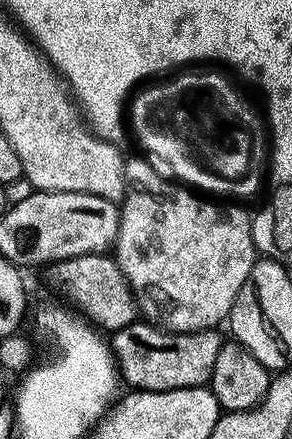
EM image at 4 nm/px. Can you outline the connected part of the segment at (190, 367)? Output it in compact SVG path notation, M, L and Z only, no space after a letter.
M136 321L112 335L114 361L121 378L125 382L127 379L131 388L139 391L171 391L209 384L216 357L224 342L221 330L173 332L142 322Z

